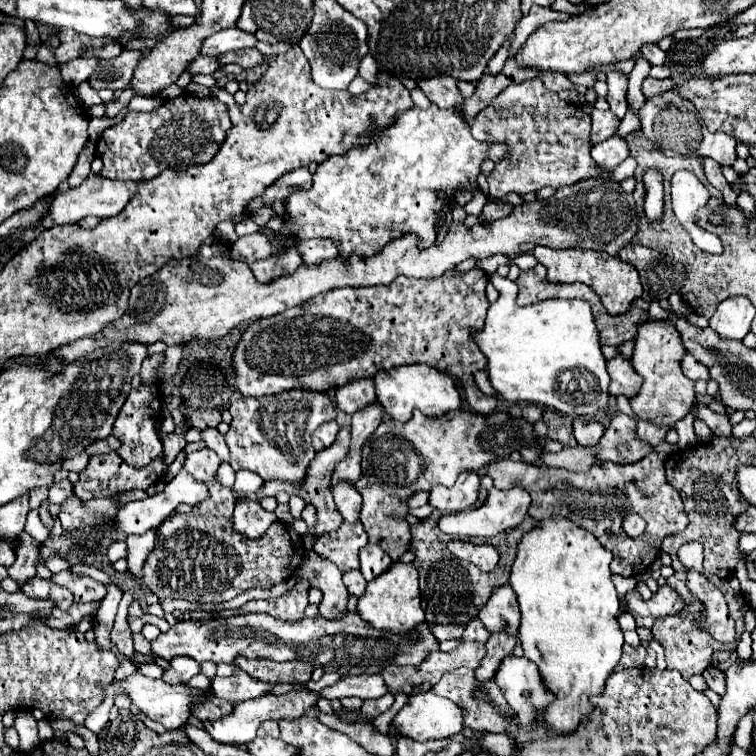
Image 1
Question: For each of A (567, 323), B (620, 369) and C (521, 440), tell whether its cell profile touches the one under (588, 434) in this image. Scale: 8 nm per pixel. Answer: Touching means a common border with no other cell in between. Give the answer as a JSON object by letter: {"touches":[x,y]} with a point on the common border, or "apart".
{"A":{"touches":[584,416]},"B":"apart","C":"apart"}

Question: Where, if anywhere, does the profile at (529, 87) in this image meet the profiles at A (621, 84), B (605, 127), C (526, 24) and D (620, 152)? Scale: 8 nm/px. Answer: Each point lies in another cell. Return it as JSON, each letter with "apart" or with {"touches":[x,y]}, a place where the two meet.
{"A":"apart","B":{"touches":[590,127]},"C":"apart","D":{"touches":[596,161]}}

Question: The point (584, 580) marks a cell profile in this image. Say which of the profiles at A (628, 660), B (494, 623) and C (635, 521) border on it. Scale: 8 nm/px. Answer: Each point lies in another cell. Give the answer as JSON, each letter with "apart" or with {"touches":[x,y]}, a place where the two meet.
{"A":{"touches":[620,657]},"B":{"touches":[518,608]},"C":"apart"}

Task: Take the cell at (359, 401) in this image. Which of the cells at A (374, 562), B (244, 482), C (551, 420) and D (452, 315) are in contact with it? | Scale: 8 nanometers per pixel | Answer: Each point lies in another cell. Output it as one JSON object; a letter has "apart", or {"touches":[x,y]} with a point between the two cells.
{"A":"apart","B":"apart","C":"apart","D":{"touches":[351,381]}}

